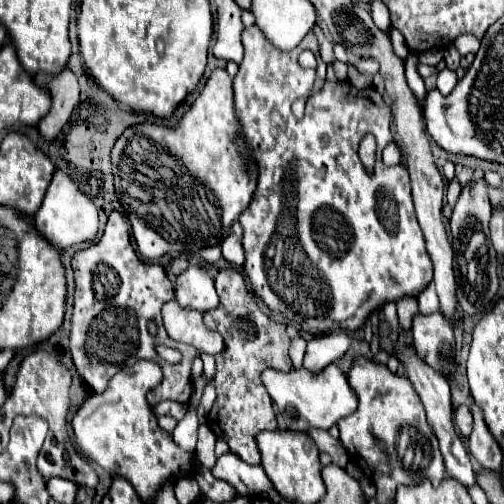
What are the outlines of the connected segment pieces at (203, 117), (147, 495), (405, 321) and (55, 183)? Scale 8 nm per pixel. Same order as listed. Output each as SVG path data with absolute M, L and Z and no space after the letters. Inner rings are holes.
M214 69L200 93L200 105L194 105L178 125L166 127L152 121L128 127L110 149L110 169L120 203L130 219L132 233L140 255L146 261L162 255L178 255L198 251L202 247L220 245L230 233L232 221L248 207L256 187L256 165L238 139L238 121L234 115L232 77L226 69Z
M138 361L132 367L124 367L124 371L114 375L104 393L86 397L72 419L72 431L80 453L96 461L110 475L124 475L148 503L168 477L184 477L190 469L194 475L190 455L180 451L172 443L172 435L160 429L146 403L146 393L162 383L162 375L162 367L154 361Z
M404 297L404 299L398 299L398 301L396 301L396 307L398 307L400 325L402 325L404 329L410 329L412 317L414 317L416 311L418 311L418 299L416 299L416 297Z
M56 171L46 197L42 201L40 211L34 215L34 225L38 229L38 233L52 243L58 249L66 249L70 245L78 245L78 243L86 243L92 241L96 237L98 231L98 209L94 207L94 203L78 189L78 185L62 171Z

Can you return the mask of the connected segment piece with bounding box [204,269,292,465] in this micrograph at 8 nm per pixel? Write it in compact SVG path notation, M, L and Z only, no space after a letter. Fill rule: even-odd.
M220 269L214 281L220 295L220 307L204 313L204 325L224 337L224 351L216 355L216 375L212 385L216 387L218 397L210 413L210 425L216 437L224 439L234 455L250 465L258 465L260 453L254 437L264 429L276 429L272 399L266 387L260 383L260 373L264 367L280 367L284 371L292 369L288 355L290 339L286 335L286 325L274 323L260 309L254 295L248 291L244 277L236 269Z

